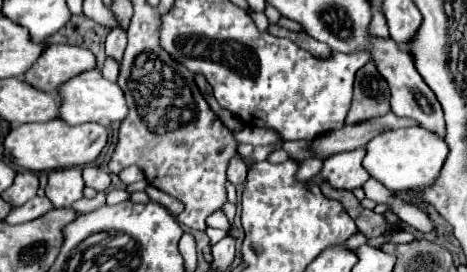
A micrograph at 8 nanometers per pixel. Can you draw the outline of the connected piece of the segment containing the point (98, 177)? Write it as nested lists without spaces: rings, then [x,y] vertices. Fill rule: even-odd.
[[[86,166],[84,168],[84,182],[86,182],[86,186],[90,186],[94,190],[106,190],[110,186],[110,174],[104,172],[102,168]]]

